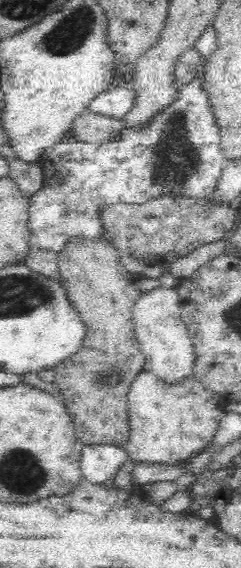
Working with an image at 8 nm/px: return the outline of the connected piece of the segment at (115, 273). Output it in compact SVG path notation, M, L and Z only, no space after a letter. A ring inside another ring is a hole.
M106 234L94 238L74 235L57 253L58 281L64 288L72 308L76 308L76 312L80 314L85 326L85 335L74 354L53 366L55 372L53 382L58 384L59 396L64 403L72 404L72 408L68 408L67 411L75 424L75 435L82 444L124 446L129 435L128 390L134 378L142 372L146 362L136 339L134 321L132 321L132 306L142 296L142 292L138 283L131 280L132 274L120 264L120 258L115 245Z

